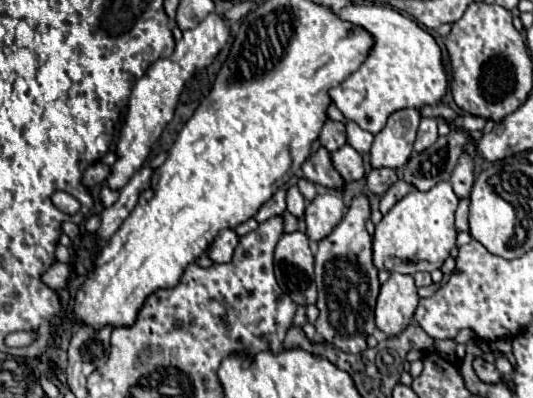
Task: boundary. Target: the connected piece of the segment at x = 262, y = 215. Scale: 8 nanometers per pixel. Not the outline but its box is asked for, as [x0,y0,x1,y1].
[254,188,286,222]

